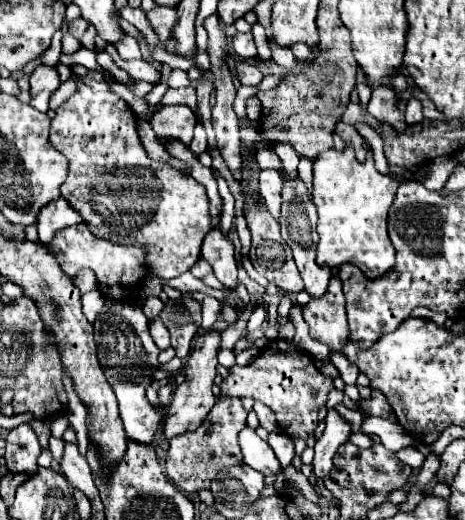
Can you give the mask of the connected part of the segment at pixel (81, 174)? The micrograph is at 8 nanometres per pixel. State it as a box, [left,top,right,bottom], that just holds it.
[49,70,211,280]

